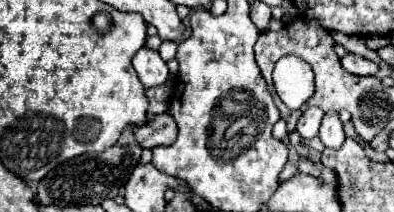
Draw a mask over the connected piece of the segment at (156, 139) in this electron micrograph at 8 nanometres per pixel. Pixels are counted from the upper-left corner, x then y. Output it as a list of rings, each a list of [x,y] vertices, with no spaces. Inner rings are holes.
[[[163,112],[157,114],[149,124],[145,124],[143,128],[135,128],[135,140],[141,148],[155,148],[155,146],[169,146],[171,142],[175,142],[175,134],[177,134],[177,126],[175,120]]]

